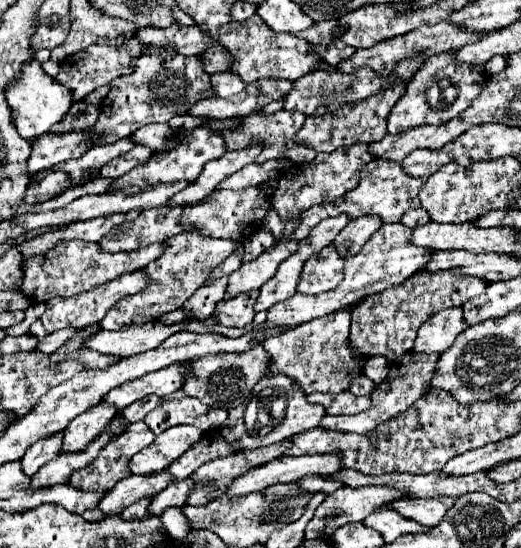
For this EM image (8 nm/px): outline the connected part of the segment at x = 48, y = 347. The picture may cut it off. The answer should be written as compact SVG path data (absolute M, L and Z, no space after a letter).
M71 328L71 330L57 330L49 335L47 335L43 340L38 339L37 350L41 352L47 352L47 354L51 354L51 352L57 352L65 342L67 342L67 338L71 338L73 334L77 334L79 330L77 328Z

